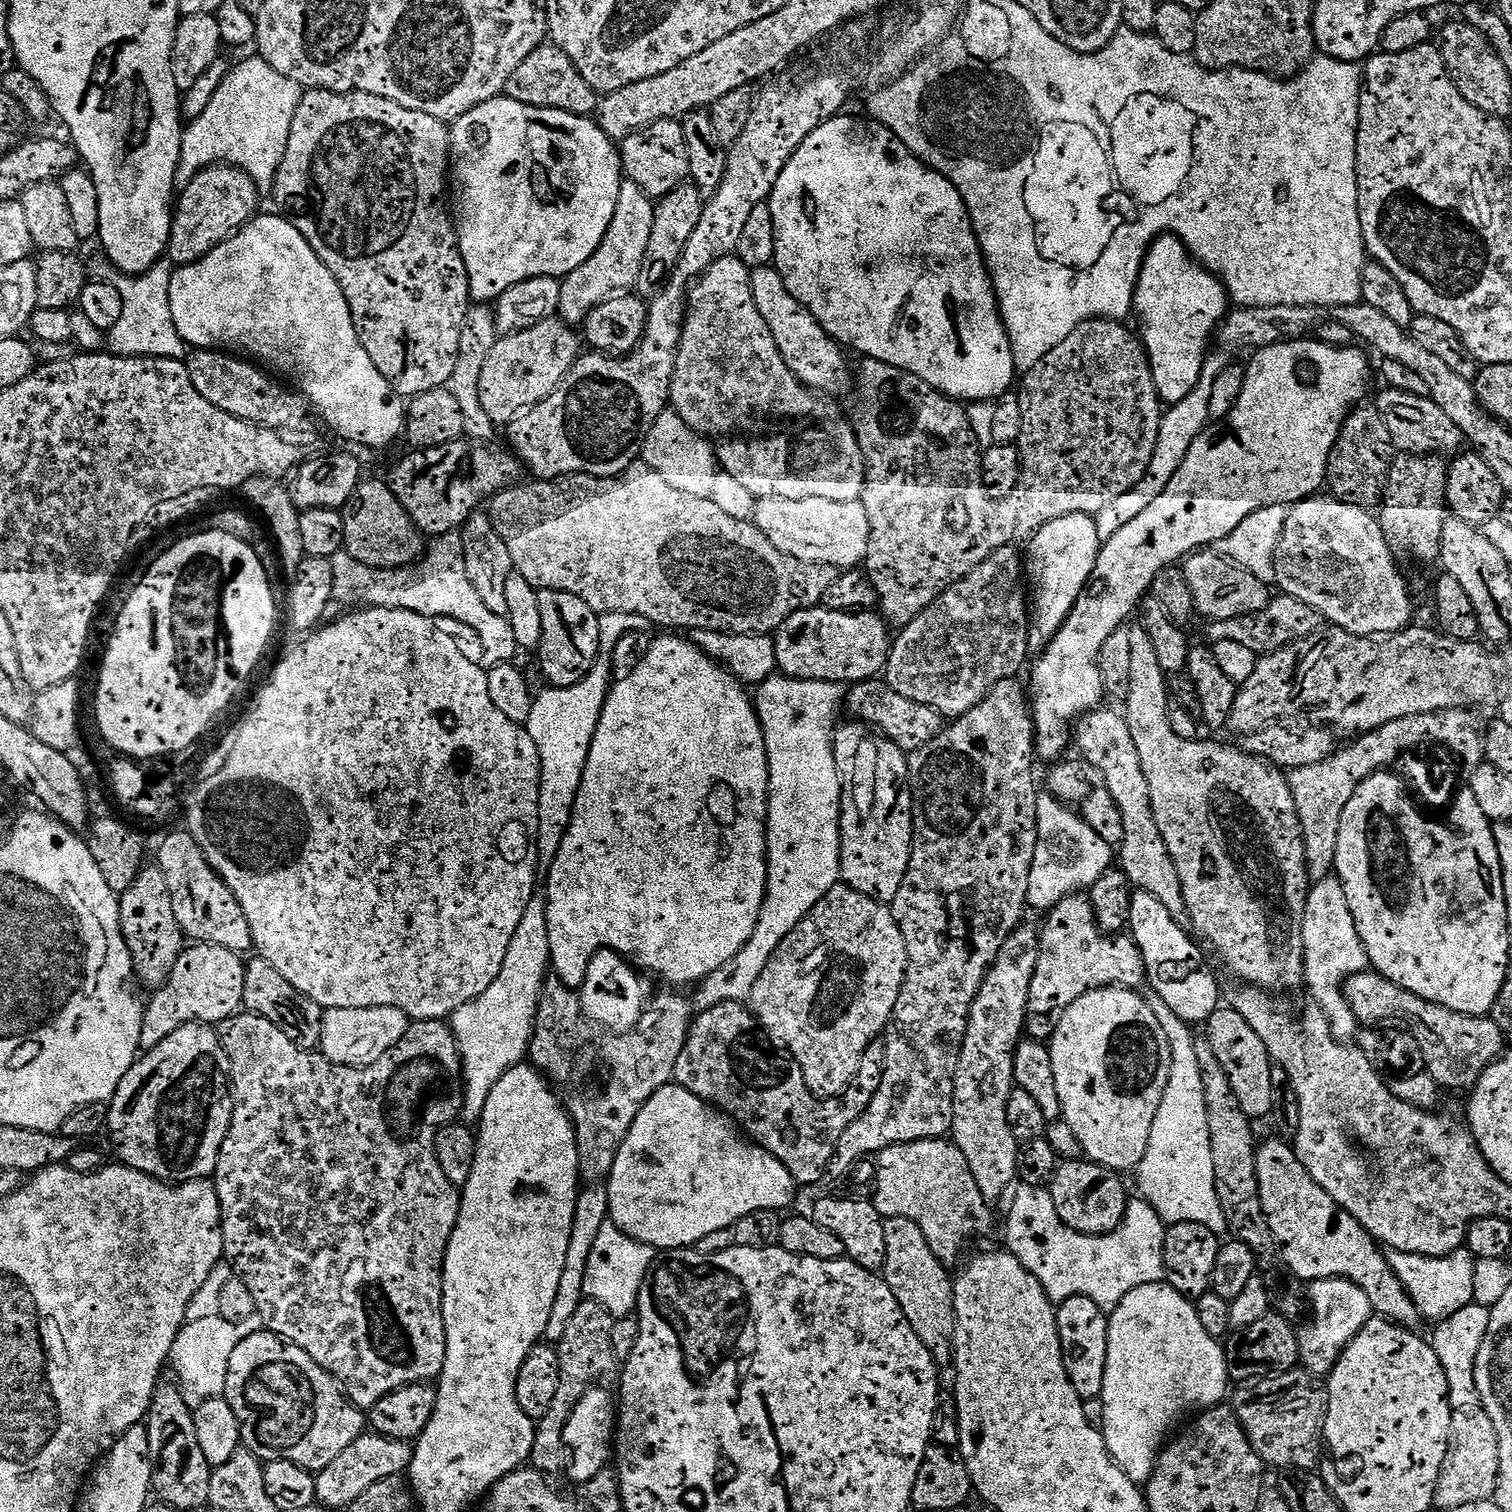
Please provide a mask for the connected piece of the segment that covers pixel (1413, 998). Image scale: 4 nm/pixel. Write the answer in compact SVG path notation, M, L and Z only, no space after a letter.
M1376 970L1353 976L1346 985L1346 992L1361 1021L1372 1020L1375 1016L1393 1016L1394 1019L1405 1020L1408 1024L1416 1020L1415 1039L1424 1051L1428 1073L1440 1081L1443 1089L1475 1088L1480 1075L1495 1060L1500 1059L1505 1051L1506 1041L1495 1020L1488 1016L1467 1016L1441 1004L1432 1004L1426 998L1390 982Z

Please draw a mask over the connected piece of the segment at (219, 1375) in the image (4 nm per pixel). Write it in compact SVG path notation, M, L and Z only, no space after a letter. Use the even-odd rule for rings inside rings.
M202 1318L198 1322L187 1322L180 1329L178 1338L172 1347L170 1368L176 1371L174 1377L182 1398L186 1398L188 1407L196 1409L202 1402L223 1397L226 1390L226 1370L230 1370L230 1354L234 1354L238 1342L253 1331L252 1320L246 1322L226 1322L226 1318Z

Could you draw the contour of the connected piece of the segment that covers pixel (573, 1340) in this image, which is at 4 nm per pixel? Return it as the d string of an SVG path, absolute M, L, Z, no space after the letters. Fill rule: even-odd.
M587 1298L582 1300L570 1322L566 1323L565 1333L556 1344L559 1370L557 1393L554 1394L549 1413L536 1424L530 1464L537 1472L552 1474L556 1468L552 1460L561 1459L564 1424L570 1418L574 1406L599 1381L596 1379L603 1372L617 1371L618 1361L612 1341L615 1325L616 1320L606 1310L606 1306Z

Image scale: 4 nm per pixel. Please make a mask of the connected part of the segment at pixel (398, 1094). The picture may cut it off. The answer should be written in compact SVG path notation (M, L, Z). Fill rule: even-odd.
M247 1010L241 1011L219 1025L218 1035L220 1044L224 1047L224 1053L228 1056L230 1087L232 1089L232 1121L230 1122L230 1130L222 1142L222 1150L218 1154L216 1175L214 1177L218 1202L220 1203L220 1225L224 1235L224 1260L232 1267L233 1277L246 1282L246 1286L250 1289L250 1295L254 1297L256 1316L258 1320L264 1323L261 1325L275 1336L281 1336L282 1339L289 1340L290 1343L298 1345L302 1350L306 1350L306 1354L310 1354L310 1358L314 1358L314 1362L318 1362L318 1366L322 1366L322 1370L329 1372L340 1383L349 1400L361 1410L371 1410L377 1402L382 1398L386 1398L386 1394L404 1388L408 1384L426 1384L435 1381L442 1374L446 1362L446 1326L442 1314L444 1259L446 1258L448 1243L458 1222L460 1197L462 1195L461 1189L454 1187L450 1182L450 1178L446 1178L446 1174L436 1157L437 1134L446 1125L459 1121L464 1111L464 1064L460 1061L460 1047L451 1027L444 1020L418 1020L409 1023L408 1033L402 1038L402 1042L398 1042L398 1046L386 1050L386 1054L382 1054L382 1058L378 1058L378 1062L374 1062L365 1068L351 1068L350 1066L335 1064L326 1059L324 1053L319 1050L305 1050L294 1046L294 1042L290 1042L290 1038L286 1038L286 1034L282 1034L282 1030L278 1030L278 1026L274 1026L274 1022L266 1022L266 1018L256 1016Z

